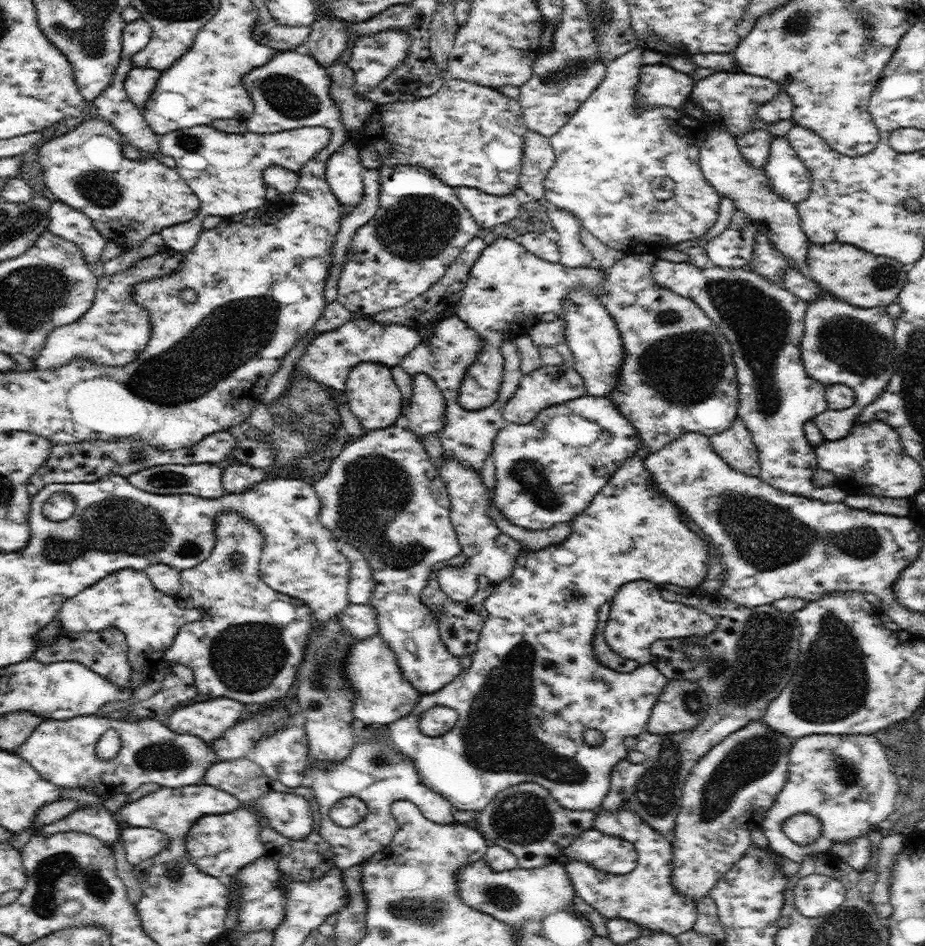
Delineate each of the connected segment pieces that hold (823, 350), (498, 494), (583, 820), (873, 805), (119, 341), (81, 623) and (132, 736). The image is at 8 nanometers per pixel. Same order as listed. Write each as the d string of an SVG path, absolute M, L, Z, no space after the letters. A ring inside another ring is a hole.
M820 288L818 298L808 302L804 318L803 336L800 342L800 352L802 353L802 362L808 376L815 381L822 382L823 385L842 385L851 384L854 389L856 400L850 408L846 409L828 409L815 416L812 421L822 432L824 439L828 441L837 441L848 436L852 427L854 427L859 412L874 402L884 389L890 383L890 378L894 374L894 364L896 360L896 346L894 344L894 329L896 328L896 319L892 318L884 307L866 308L852 306L844 302L838 296L830 294Z
M604 397L575 398L541 410L528 424L507 423L498 432L492 456L496 468L493 504L512 524L530 530L544 530L571 521L590 505L610 477L638 450L637 432L617 406Z
M520 782L500 790L492 802L478 813L475 827L487 840L487 846L506 848L518 862L518 867L530 870L553 863L563 864L565 848L574 838L594 825L596 811L576 811L562 808L546 788L536 782Z
M874 733L809 734L797 738L788 755L786 784L760 824L772 852L794 862L805 862L810 854L827 852L836 842L852 842L868 836L878 822L898 811L900 786L886 757L885 745ZM800 812L812 813L822 821L820 840L806 846L792 842L782 830L782 823Z
M168 248L165 252L158 252L144 259L139 259L136 264L127 270L114 273L111 275L100 275L97 278L97 291L92 306L86 311L82 318L78 318L76 322L61 327L56 327L46 339L44 348L41 353L33 359L36 370L57 370L58 366L66 366L74 360L90 360L90 362L98 362L104 366L124 366L134 362L142 354L142 350L146 348L152 334L152 323L150 323L150 313L148 309L136 302L133 297L133 287L140 282L152 280L152 278L164 278L174 274L182 264L185 253L171 250Z
M122 569L114 571L84 591L66 600L57 618L70 632L100 631L118 627L124 633L128 646L127 658L133 669L156 677L164 652L172 645L180 627L202 620L203 608L181 608L174 597L157 590L145 570Z
M101 715L76 716L67 720L43 720L18 748L18 754L30 763L48 782L61 788L86 788L94 790L100 798L108 799L116 794L130 794L147 782L155 782L161 787L178 788L198 785L208 768L216 764L214 749L202 738L188 733L175 733L166 724L155 719L143 719L138 722L127 722L121 716L102 717ZM117 727L121 740L118 754L109 761L100 759L96 754L96 746L100 737L109 729Z

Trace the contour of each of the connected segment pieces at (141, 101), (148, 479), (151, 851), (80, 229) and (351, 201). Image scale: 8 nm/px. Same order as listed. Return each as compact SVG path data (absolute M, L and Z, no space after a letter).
M132 67L126 74L125 91L128 99L140 110L147 105L148 98L160 79L163 71L148 67Z
M205 463L202 465L163 464L130 474L127 480L132 486L152 494L192 494L202 498L220 498L226 493L222 484L223 465Z
M126 827L120 833L120 839L126 850L126 859L133 865L158 855L171 842L170 836L152 827Z
M57 200L51 203L49 221L48 230L78 245L89 265L100 260L109 241L93 228L92 221L84 213Z
M350 139L330 155L326 164L325 176L329 187L346 209L360 204L364 193L361 175L366 169L361 164L359 150Z

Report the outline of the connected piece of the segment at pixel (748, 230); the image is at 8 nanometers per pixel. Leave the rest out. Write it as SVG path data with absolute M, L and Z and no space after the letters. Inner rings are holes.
M736 210L727 230L705 245L710 264L720 268L747 268L754 257L756 225L748 214Z

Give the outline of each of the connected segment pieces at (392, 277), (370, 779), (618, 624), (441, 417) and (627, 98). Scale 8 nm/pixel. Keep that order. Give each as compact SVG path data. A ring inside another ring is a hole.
M397 165L380 167L379 172L379 207L375 215L356 230L348 244L350 252L338 277L338 295L335 298L350 312L360 312L364 316L404 306L412 298L426 292L444 276L448 266L456 260L462 249L481 235L482 230L468 209L459 201L457 189L448 186L427 169ZM358 254L362 255L360 262L356 258Z
M380 726L372 729L376 733L376 738L358 742L358 746L354 746L348 758L342 759L342 762L326 762L326 764L316 762L306 766L305 774L313 778L310 787L314 789L314 797L320 805L320 835L330 843L335 866L342 871L354 864L361 864L375 853L379 854L390 844L399 829L398 822L391 812L392 805L396 801L414 803L428 820L436 824L448 825L455 822L454 808L450 802L442 794L430 790L422 783L414 760L398 754L398 750L392 748L392 744L388 744L384 729L386 728ZM346 797L358 797L368 806L362 822L353 827L341 827L329 815L330 808Z
M636 580L624 584L610 601L609 618L604 630L606 643L616 654L623 658L630 658L643 665L652 659L651 647L658 640L674 640L687 638L687 636L706 636L716 630L716 622L704 612L694 606L687 606L680 602L669 602L660 593L659 586L649 581Z
M424 372L414 375L410 404L403 412L405 420L401 422L416 433L420 442L424 442L426 434L436 433L440 436L442 427L446 425L446 402L429 375Z
M636 46L614 60L606 60L606 77L570 121L548 139L556 156L554 167L544 179L544 201L574 213L586 231L624 256L648 254L658 258L660 251L675 244L704 238L716 224L722 196L703 177L699 166L700 148L713 124L688 117L684 109L643 110L637 106L635 96L644 66L642 51Z

